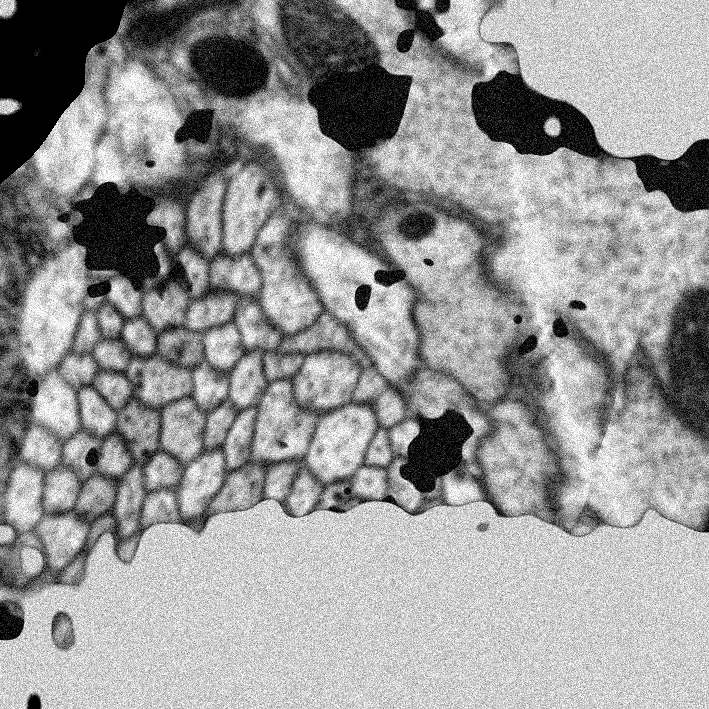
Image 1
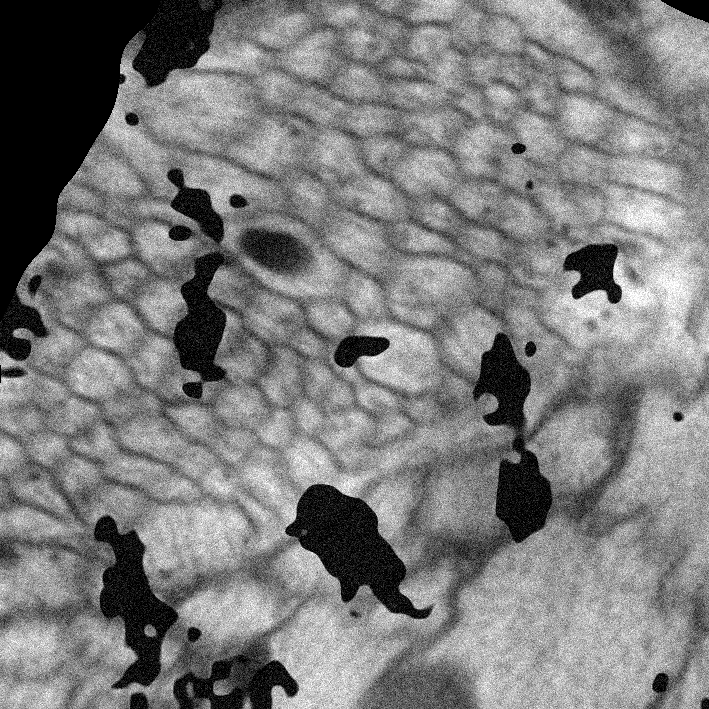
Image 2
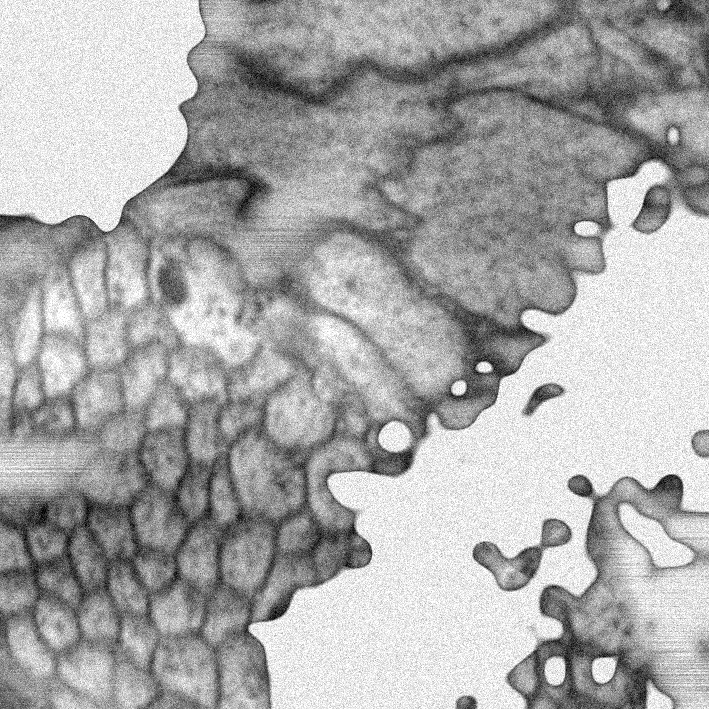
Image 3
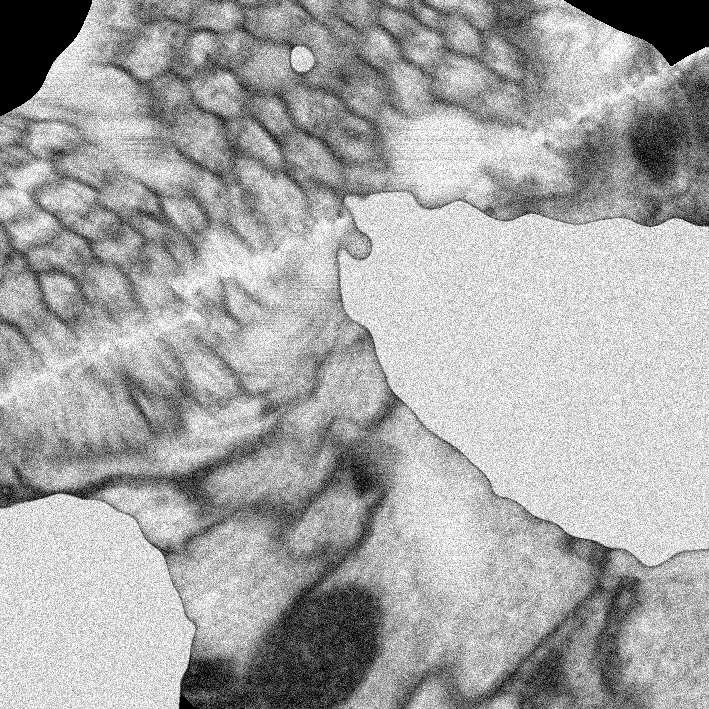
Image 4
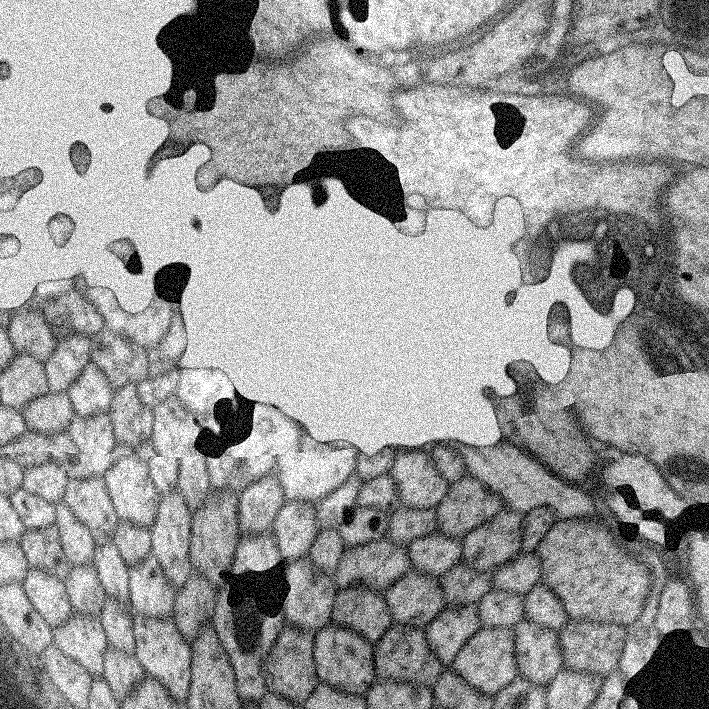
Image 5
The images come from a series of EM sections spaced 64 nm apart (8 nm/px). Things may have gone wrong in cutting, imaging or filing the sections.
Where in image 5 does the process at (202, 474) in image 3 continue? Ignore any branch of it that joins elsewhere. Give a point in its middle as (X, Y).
(164, 463)

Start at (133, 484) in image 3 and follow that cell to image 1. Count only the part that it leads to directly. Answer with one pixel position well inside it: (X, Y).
(156, 381)

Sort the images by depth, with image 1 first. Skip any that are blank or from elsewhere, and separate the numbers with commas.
1, 4, 5, 2, 3

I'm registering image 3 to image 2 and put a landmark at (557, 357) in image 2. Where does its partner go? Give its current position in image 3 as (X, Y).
(256, 320)

